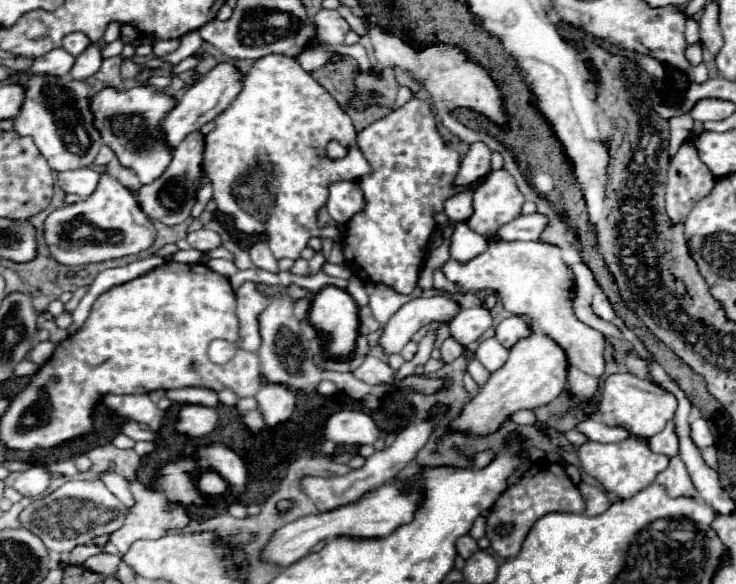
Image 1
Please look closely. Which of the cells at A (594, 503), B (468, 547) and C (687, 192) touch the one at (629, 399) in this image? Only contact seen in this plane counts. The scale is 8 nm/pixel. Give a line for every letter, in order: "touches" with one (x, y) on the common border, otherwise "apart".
A: apart
B: apart
C: apart

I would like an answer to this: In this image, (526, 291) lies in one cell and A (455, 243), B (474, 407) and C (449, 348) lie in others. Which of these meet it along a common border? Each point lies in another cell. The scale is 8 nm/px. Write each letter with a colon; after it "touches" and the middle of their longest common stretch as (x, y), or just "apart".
A: touches (473, 256)
B: touches (560, 346)
C: apart

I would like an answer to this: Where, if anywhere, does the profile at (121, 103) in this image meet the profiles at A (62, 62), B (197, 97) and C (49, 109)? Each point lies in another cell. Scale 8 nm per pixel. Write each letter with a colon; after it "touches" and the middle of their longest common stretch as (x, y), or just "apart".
A: apart
B: touches (162, 120)
C: touches (92, 120)

